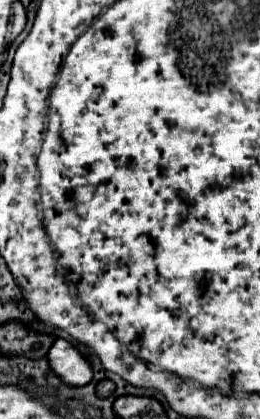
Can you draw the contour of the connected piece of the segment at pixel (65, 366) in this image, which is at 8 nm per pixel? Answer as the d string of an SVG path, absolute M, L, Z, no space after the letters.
M56 339L48 351L48 359L64 383L78 387L92 381L92 367L88 359L70 341Z

